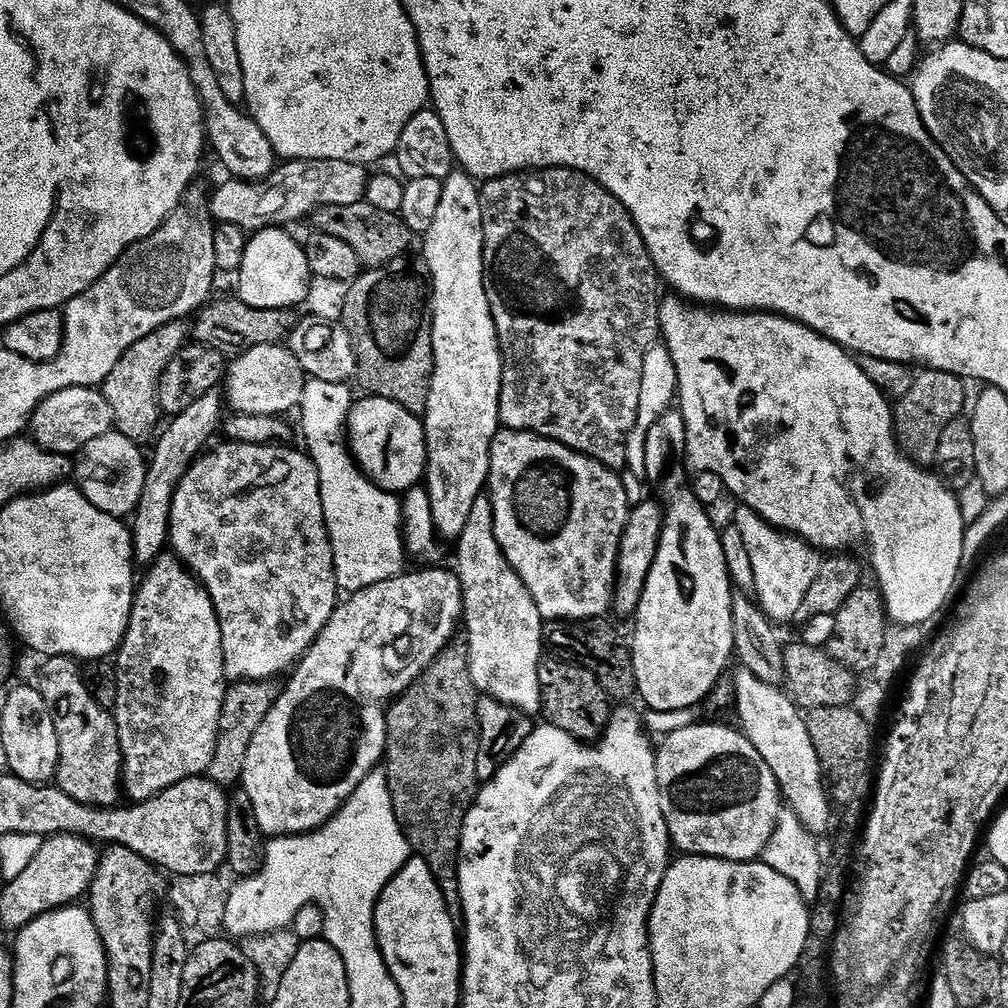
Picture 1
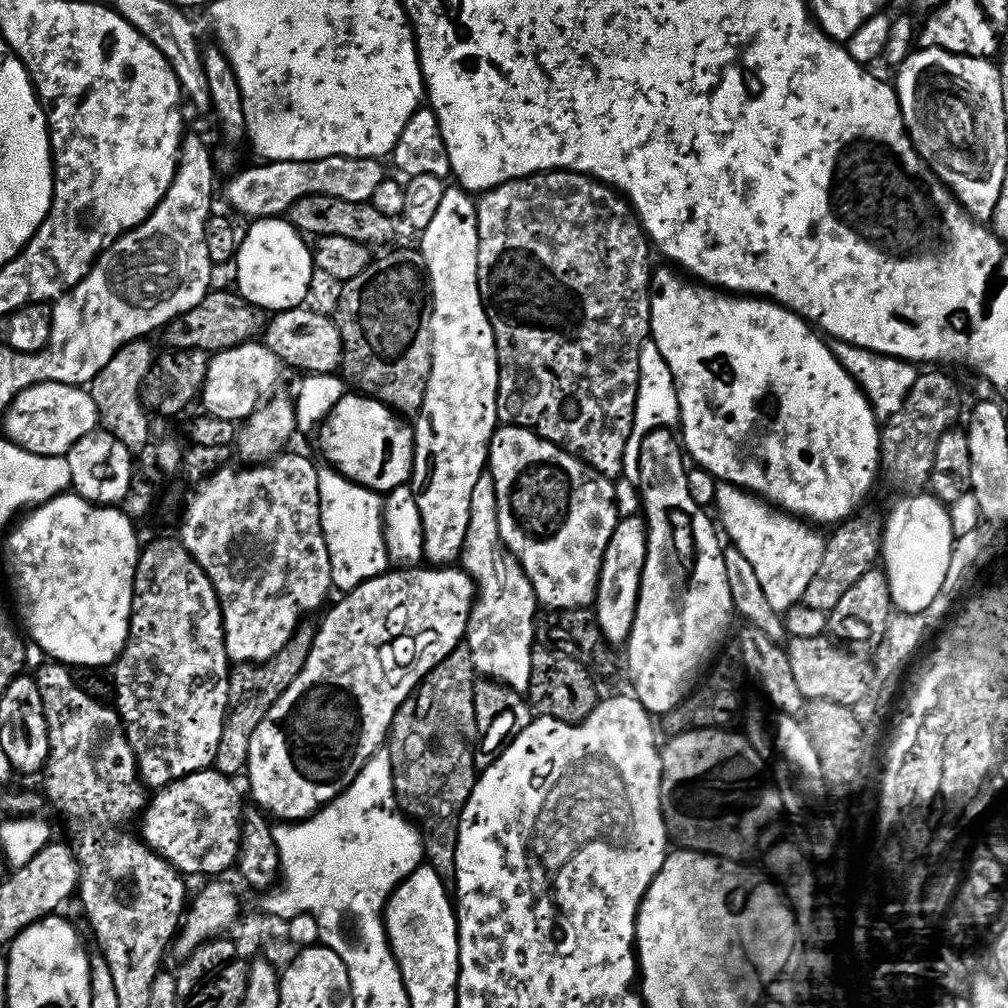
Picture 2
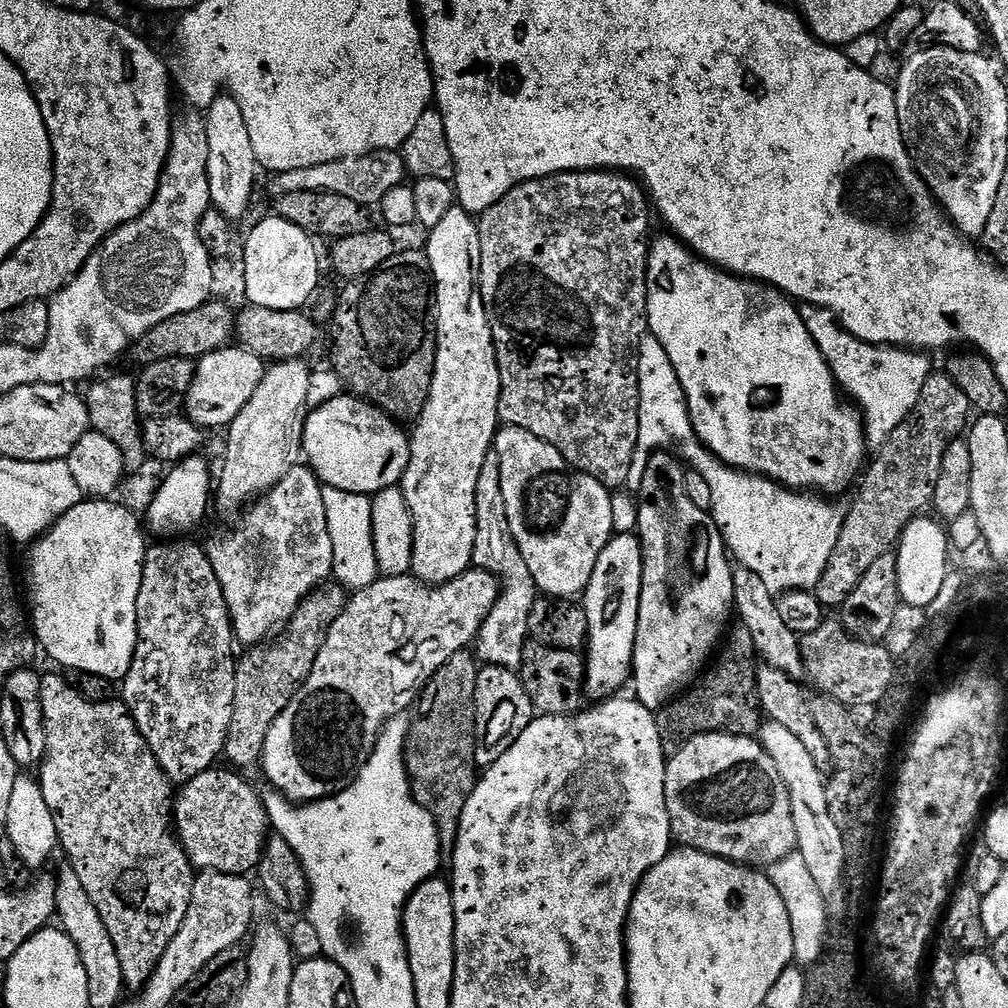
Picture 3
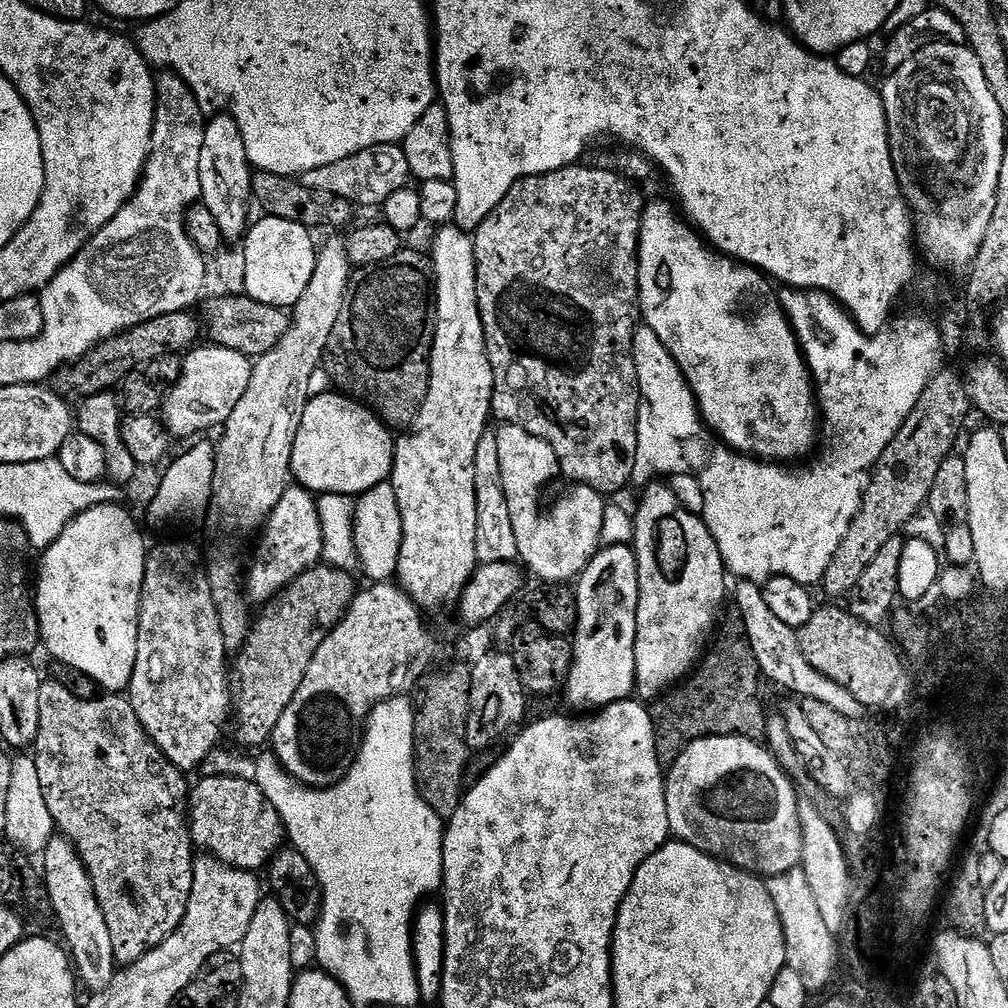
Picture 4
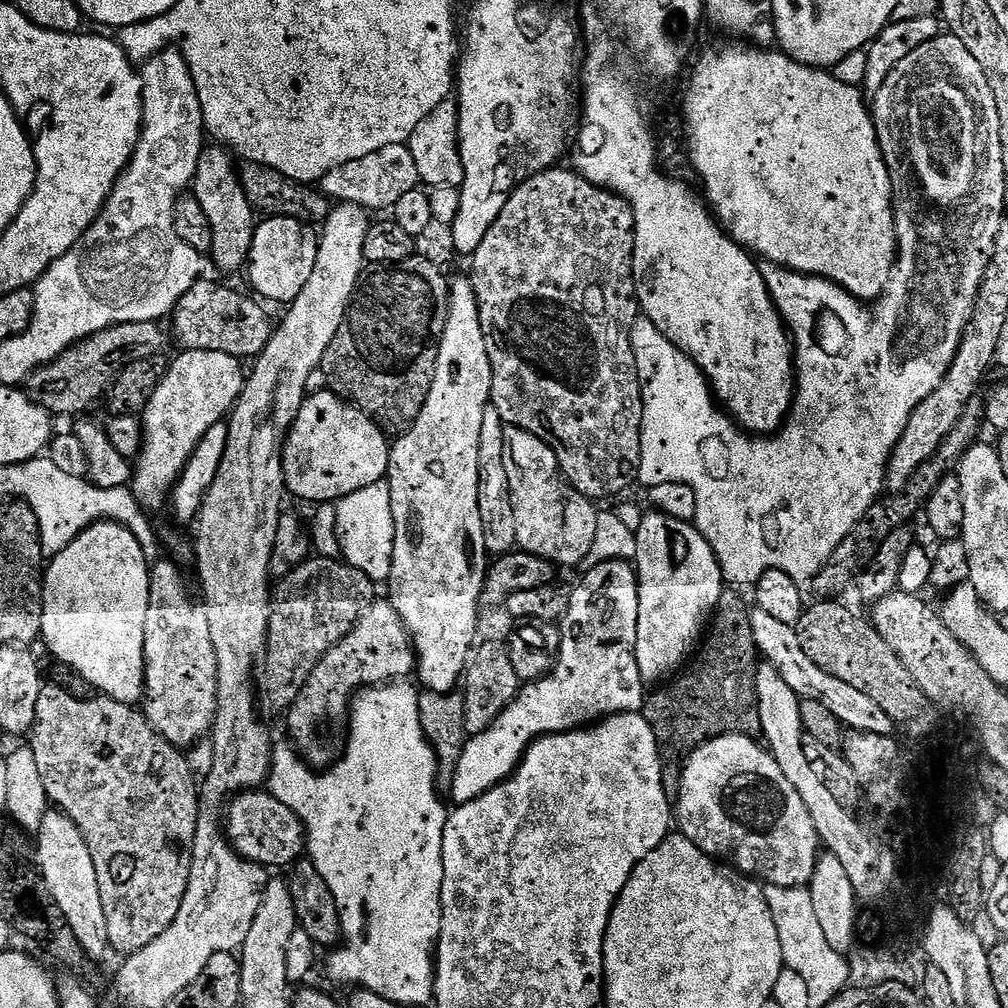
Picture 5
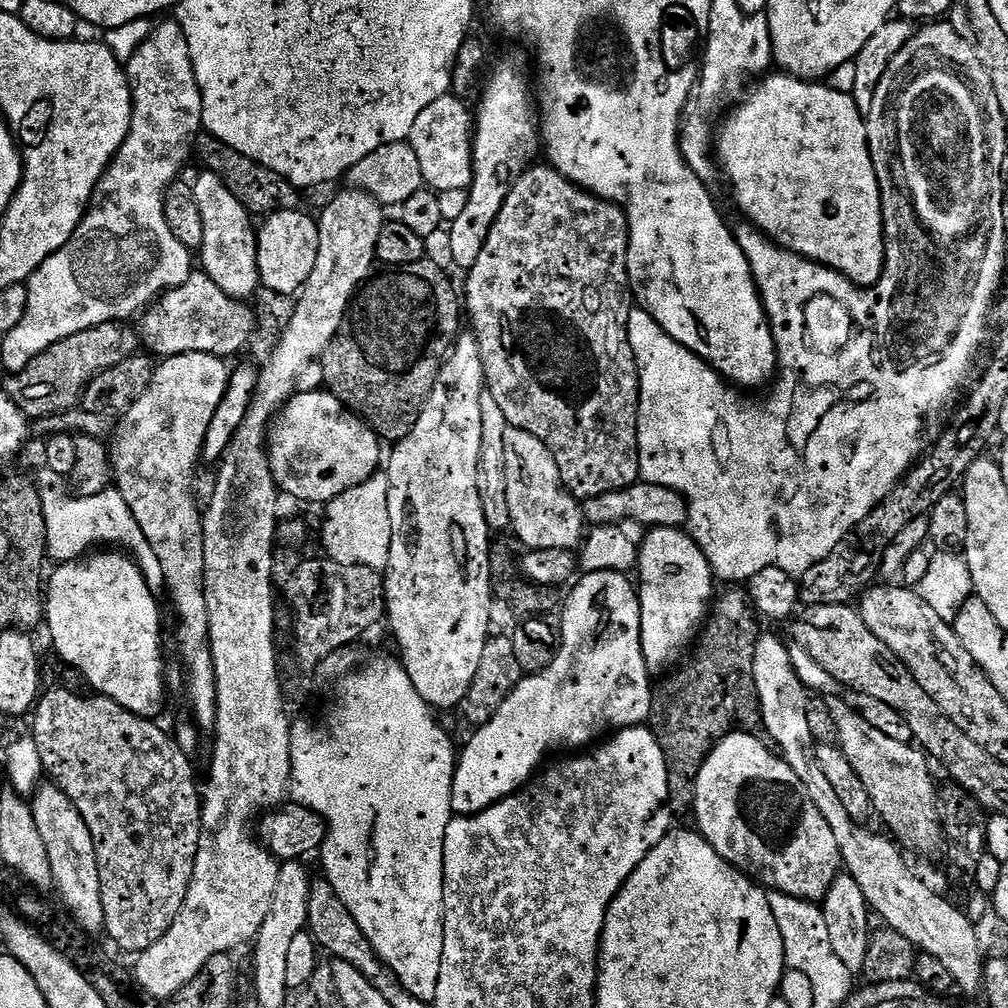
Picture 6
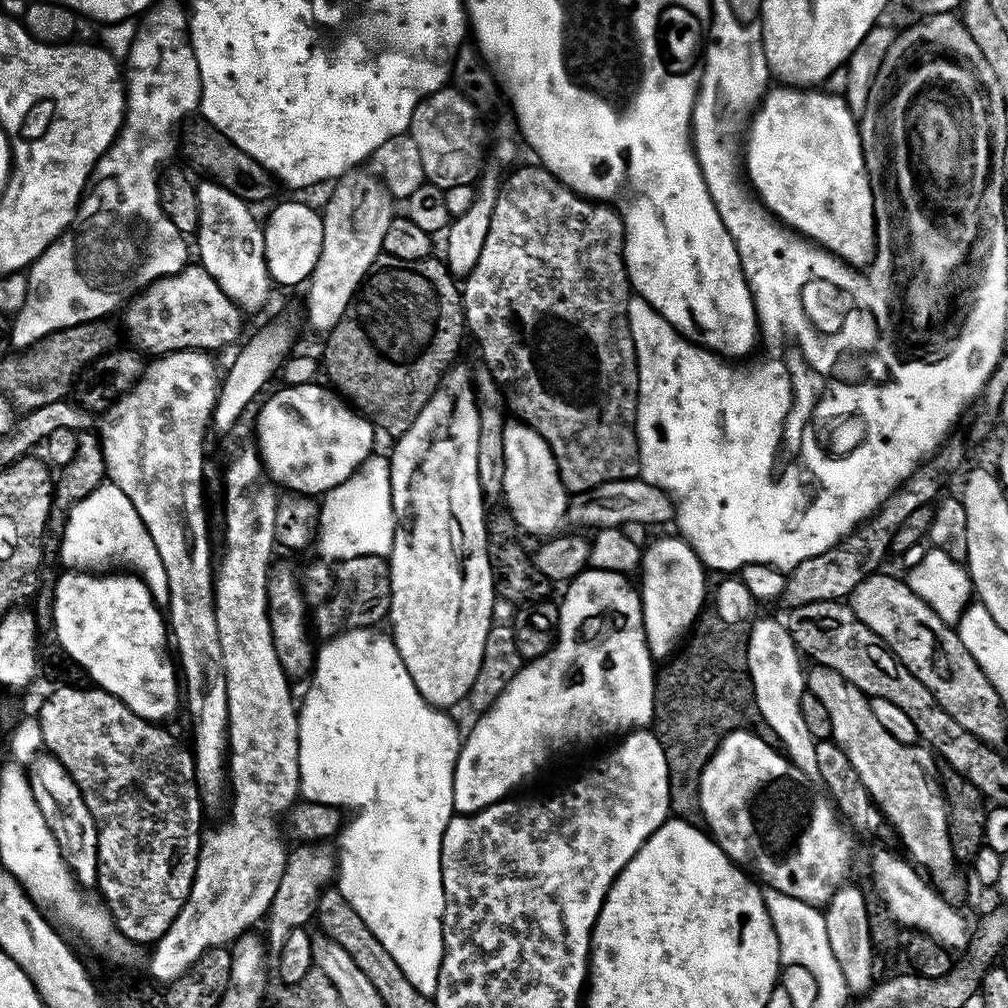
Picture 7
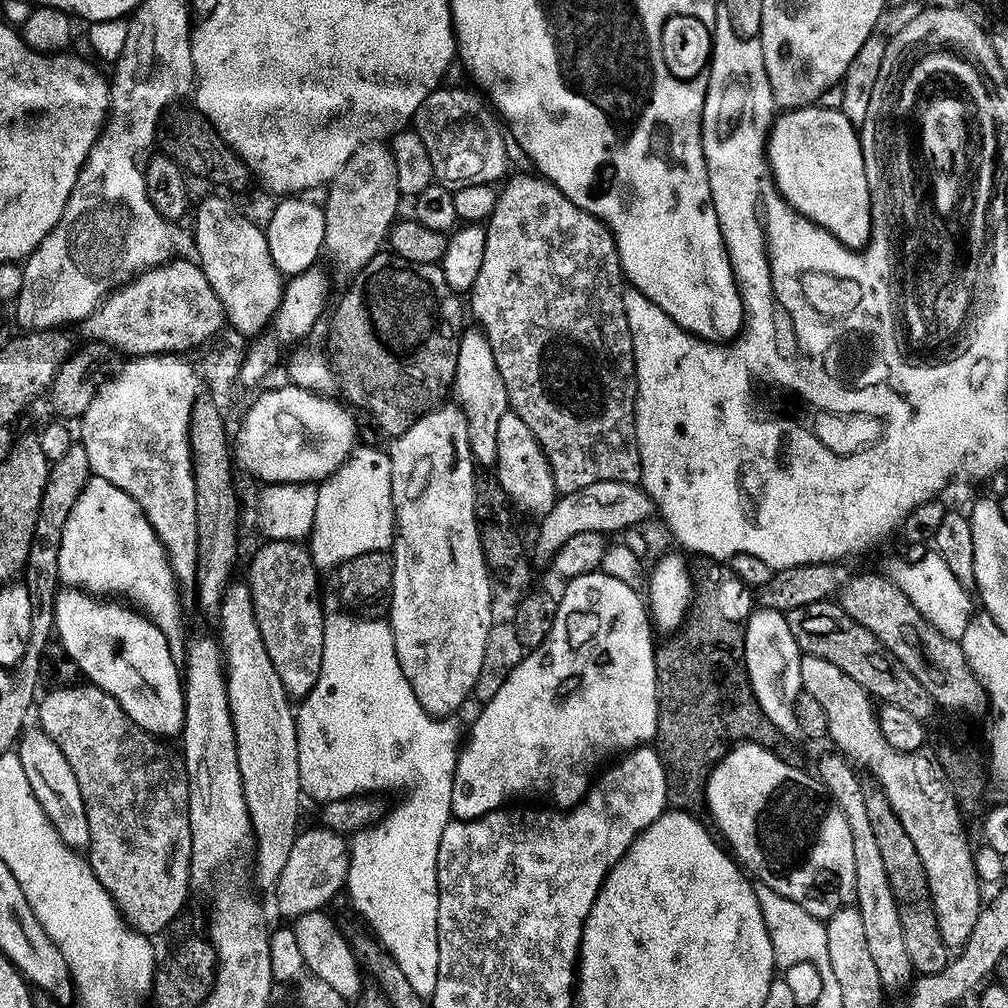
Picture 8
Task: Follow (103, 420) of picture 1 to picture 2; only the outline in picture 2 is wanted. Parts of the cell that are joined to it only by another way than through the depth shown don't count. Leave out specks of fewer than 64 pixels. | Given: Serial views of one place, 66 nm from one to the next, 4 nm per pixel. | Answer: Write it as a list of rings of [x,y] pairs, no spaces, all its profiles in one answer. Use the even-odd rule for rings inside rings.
[[[39,384],[26,390],[18,396],[15,402],[8,408],[8,413],[2,417],[4,424],[3,435],[12,440],[22,450],[28,450],[30,454],[42,454],[43,456],[67,456],[68,452],[86,434],[97,431],[101,427],[98,406],[94,406],[94,398],[87,387],[74,384]]]

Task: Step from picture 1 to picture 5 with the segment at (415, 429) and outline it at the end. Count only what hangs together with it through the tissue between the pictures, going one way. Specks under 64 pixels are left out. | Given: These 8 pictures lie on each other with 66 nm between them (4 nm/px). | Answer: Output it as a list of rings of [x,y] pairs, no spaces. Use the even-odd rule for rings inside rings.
[[[331,390],[313,391],[300,408],[298,418],[288,432],[284,442],[284,482],[289,493],[300,500],[316,502],[339,502],[363,487],[383,481],[388,474],[388,453],[390,440],[385,429],[361,408],[337,396]]]

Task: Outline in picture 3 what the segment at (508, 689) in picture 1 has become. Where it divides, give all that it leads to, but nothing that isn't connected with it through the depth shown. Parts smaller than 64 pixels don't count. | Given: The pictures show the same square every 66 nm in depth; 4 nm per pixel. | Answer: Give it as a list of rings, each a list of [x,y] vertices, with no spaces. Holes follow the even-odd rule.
[[[489,454],[482,466],[482,474],[478,474],[478,486],[476,487],[476,537],[474,538],[474,552],[472,563],[475,567],[489,572],[491,576],[500,581],[500,597],[494,602],[494,608],[480,627],[480,635],[474,644],[474,652],[485,665],[494,667],[519,669],[522,662],[522,650],[530,639],[528,633],[528,619],[532,616],[532,607],[536,604],[538,589],[534,578],[530,574],[530,566],[526,566],[526,558],[518,550],[514,538],[508,533],[508,521],[504,516],[504,503],[502,502],[502,490],[499,480],[499,458],[495,454]]]

